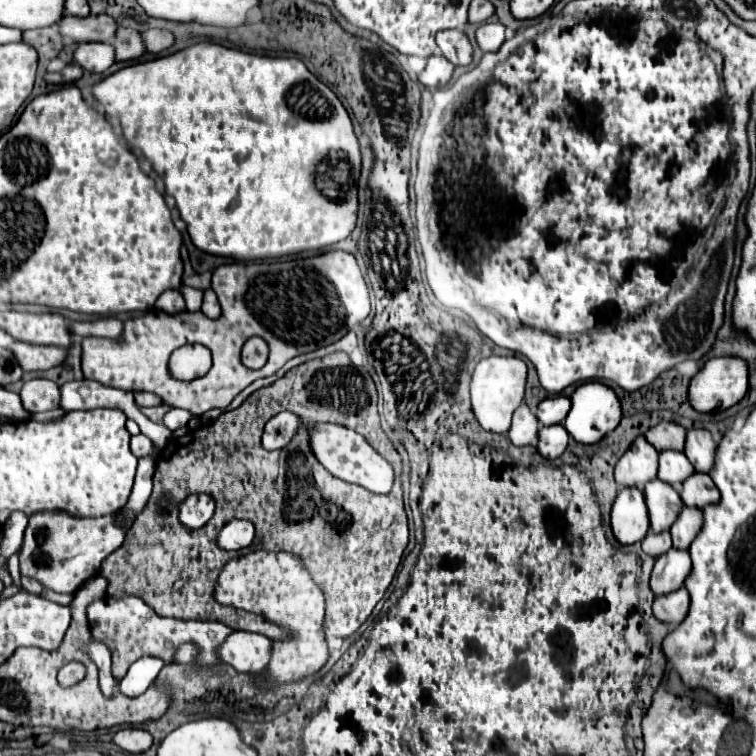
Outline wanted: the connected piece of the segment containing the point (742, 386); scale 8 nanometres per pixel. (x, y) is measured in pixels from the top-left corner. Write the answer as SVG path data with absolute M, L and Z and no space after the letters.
M711 358L693 376L689 384L689 402L701 414L719 408L727 410L739 404L747 394L747 378L747 364L743 360Z

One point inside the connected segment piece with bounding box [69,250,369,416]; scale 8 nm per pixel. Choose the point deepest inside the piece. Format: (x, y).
(328, 297)

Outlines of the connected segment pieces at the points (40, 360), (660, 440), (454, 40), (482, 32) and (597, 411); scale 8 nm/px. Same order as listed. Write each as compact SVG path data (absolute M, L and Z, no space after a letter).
M13 342L11 352L19 360L21 368L25 372L37 372L37 370L49 370L67 358L67 350L57 346L35 346L27 342Z
M661 422L657 426L653 426L647 434L645 434L647 442L655 446L655 450L665 452L665 450L677 450L683 452L683 444L685 444L685 430L673 422Z
M443 30L437 34L437 46L441 54L455 66L469 66L473 60L473 46L459 30Z
M497 20L485 22L477 28L477 44L483 52L497 52L505 42L505 26Z
M585 382L571 396L571 410L565 418L565 430L581 444L597 444L621 422L621 402L617 394L601 382Z

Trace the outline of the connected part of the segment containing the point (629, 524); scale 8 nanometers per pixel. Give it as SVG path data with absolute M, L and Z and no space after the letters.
M623 488L611 510L611 528L621 544L635 544L647 536L649 516L643 492L637 488Z

